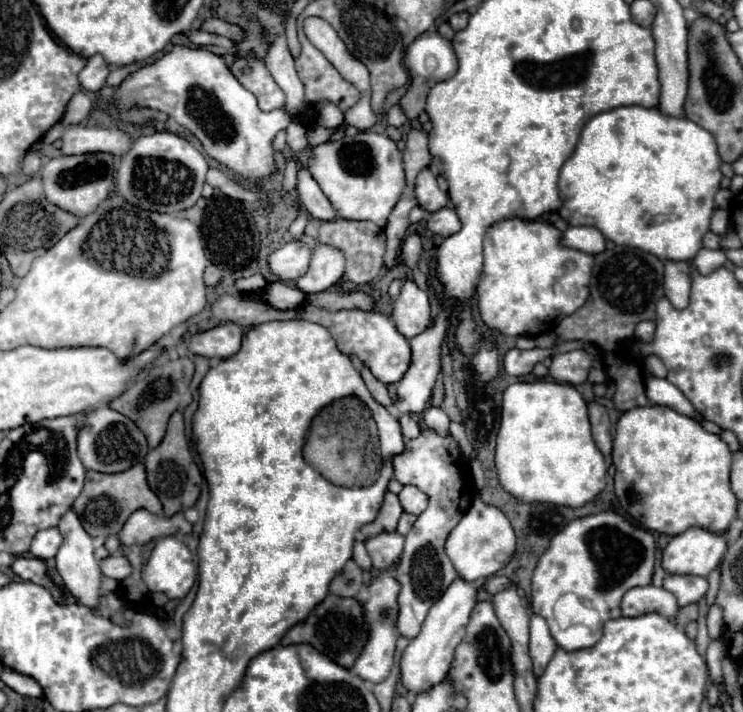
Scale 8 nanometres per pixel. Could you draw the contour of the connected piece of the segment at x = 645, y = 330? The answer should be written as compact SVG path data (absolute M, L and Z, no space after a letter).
M641 321L635 329L635 337L641 341L651 341L653 339L653 321Z

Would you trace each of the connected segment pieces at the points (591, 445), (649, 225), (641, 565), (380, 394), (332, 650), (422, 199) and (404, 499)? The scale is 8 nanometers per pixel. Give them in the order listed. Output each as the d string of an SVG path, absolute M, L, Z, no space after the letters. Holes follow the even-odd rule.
M533 381L513 383L503 393L501 427L497 433L495 455L497 479L503 491L511 493L519 503L551 503L563 507L581 507L593 501L605 489L605 459L591 437L591 423L587 417L587 403L581 393L569 383Z
M633 105L633 107L617 107L613 111L605 111L595 115L583 129L581 139L577 143L575 153L569 157L569 161L565 161L563 169L561 169L561 177L559 177L559 193L561 193L561 209L559 215L569 223L569 225L591 225L597 227L605 239L617 243L617 245L627 245L627 247L637 247L645 253L653 253L655 257L659 257L661 261L691 261L697 251L703 247L703 235L709 231L709 221L711 215L715 211L715 193L719 191L719 183L721 183L721 157L717 151L717 143L713 139L713 135L709 131L705 131L703 127L699 127L697 123L689 121L687 117L669 117L663 115L659 111L659 107L641 107L641 105Z
M603 511L577 521L571 521L557 537L553 537L549 549L539 559L533 585L531 585L531 607L533 613L545 617L555 643L563 651L577 651L595 645L601 639L601 625L607 619L621 617L621 597L639 585L649 585L655 567L655 539L649 531L633 527L621 515ZM565 593L573 593L585 607L599 613L599 625L571 625L561 629L553 617L557 599Z
M361 365L361 377L363 377L369 393L373 395L373 399L375 399L377 403L381 403L383 407L389 409L389 407L393 405L393 401L391 401L391 397L389 397L389 393L387 393L387 387L385 387L381 381L377 381L377 379L369 373L369 369L365 369L365 365Z
M327 595L311 613L305 621L297 623L293 629L285 633L281 639L281 645L297 645L297 643L307 643L315 647L321 655L331 659L333 663L351 669L355 659L363 653L363 647L369 639L369 627L365 623L363 615L363 605L357 599L345 599L337 595Z
M427 167L417 175L415 183L415 197L419 205L427 211L437 211L447 205L447 193L443 193L437 185L437 175Z
M405 485L399 493L399 501L401 501L401 507L405 513L413 513L413 515L421 515L425 509L427 509L427 495L421 493L417 487L413 485Z

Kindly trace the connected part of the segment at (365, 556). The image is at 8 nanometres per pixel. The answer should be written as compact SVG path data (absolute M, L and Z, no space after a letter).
M357 541L355 547L353 547L353 561L355 561L361 569L365 569L365 571L371 569L371 557L369 557L369 553L367 553L367 549L365 549L365 545L363 545L361 541Z

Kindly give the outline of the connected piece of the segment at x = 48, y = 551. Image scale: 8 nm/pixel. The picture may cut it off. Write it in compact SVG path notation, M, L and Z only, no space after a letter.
M57 527L43 529L35 535L35 539L31 543L31 555L37 559L51 559L51 557L55 557L57 549L61 547L61 541L63 541L63 537Z

